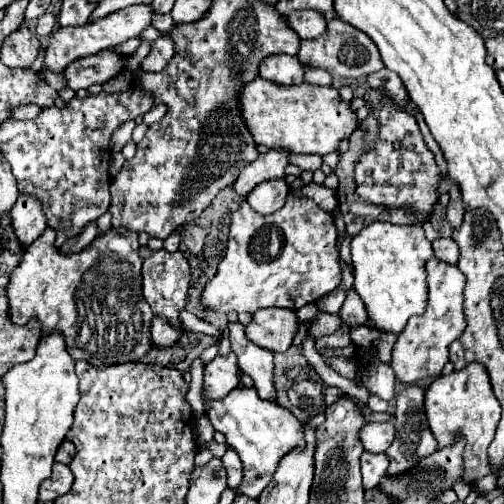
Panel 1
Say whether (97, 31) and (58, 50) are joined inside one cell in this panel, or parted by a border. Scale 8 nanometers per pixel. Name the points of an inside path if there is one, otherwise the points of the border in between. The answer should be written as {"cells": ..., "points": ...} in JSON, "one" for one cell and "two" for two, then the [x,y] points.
{"cells":"one","points":[[85,30],[69,42]]}

